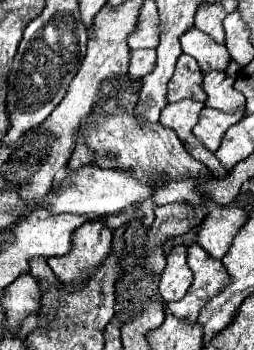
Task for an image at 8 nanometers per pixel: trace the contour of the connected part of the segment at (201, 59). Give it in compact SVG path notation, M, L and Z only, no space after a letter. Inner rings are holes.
M195 26L189 28L183 36L181 36L181 48L185 54L193 56L201 70L225 70L227 62L229 62L229 52L223 44L213 42L207 34L203 34L201 30L197 30Z

